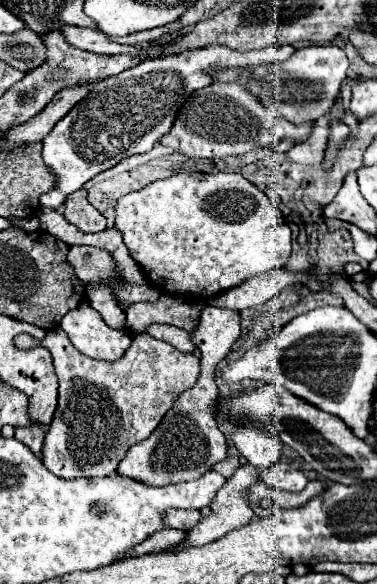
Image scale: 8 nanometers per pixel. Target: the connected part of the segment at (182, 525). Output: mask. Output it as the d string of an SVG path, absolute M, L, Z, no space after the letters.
M170 510L166 514L166 524L170 528L178 528L178 530L190 530L192 526L196 526L200 522L200 512L198 510Z

